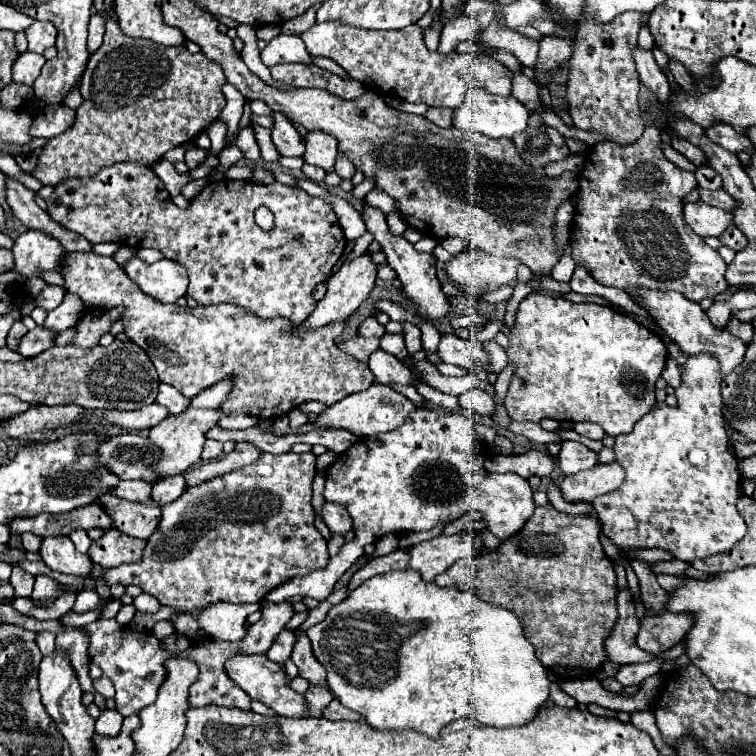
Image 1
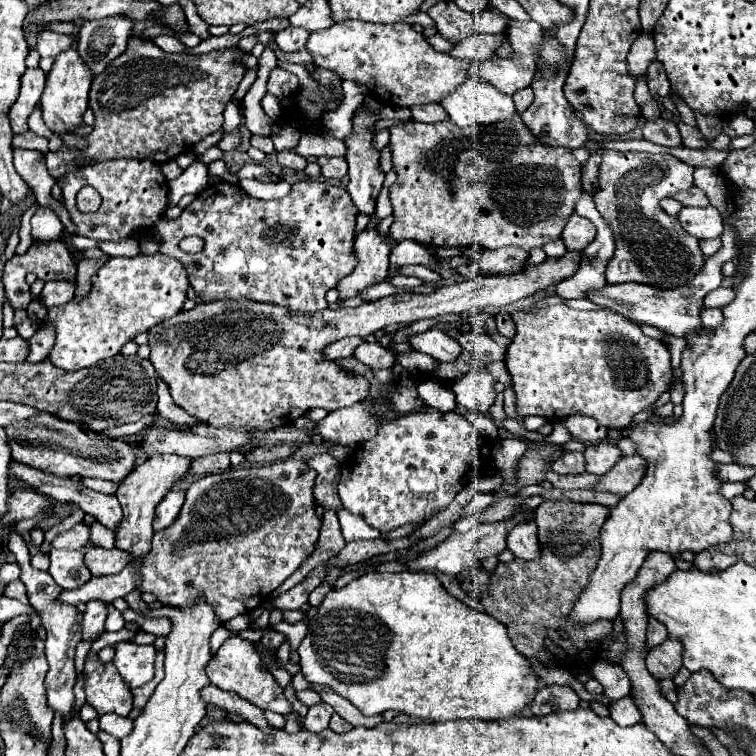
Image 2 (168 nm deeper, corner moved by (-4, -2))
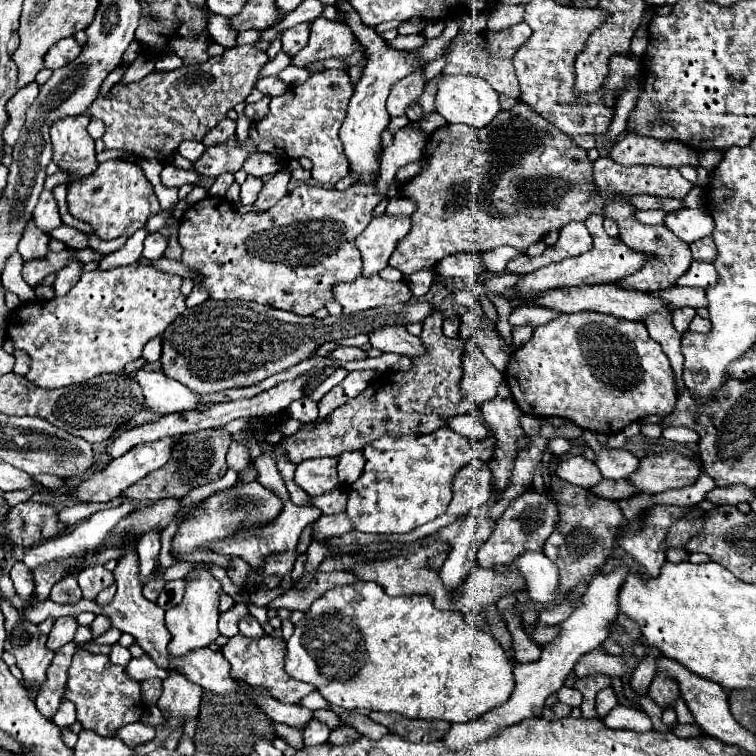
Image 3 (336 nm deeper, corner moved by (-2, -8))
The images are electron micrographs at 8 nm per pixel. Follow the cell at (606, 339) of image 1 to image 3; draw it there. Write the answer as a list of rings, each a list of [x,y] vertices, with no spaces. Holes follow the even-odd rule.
[[[599,312],[561,314],[547,326],[533,330],[531,340],[511,354],[505,370],[507,386],[525,414],[539,418],[567,418],[583,430],[615,434],[635,420],[657,414],[667,416],[677,402],[677,386],[671,364],[661,346],[651,340],[643,322],[619,320]]]

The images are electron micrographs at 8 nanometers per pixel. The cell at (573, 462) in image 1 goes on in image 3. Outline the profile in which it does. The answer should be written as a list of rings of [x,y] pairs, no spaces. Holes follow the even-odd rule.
[[[588,430],[583,431],[583,437],[597,454],[595,464],[599,466],[603,478],[623,480],[623,478],[629,478],[639,468],[639,458],[633,456],[631,452],[627,452],[627,450],[603,450],[599,446],[596,433]]]

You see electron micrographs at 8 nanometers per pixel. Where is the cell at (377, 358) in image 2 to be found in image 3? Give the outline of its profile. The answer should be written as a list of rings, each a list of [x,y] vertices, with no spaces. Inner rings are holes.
[[[339,346],[335,348],[333,352],[327,354],[327,358],[333,358],[333,360],[363,360],[367,354],[361,350],[361,348],[353,348],[353,346]]]

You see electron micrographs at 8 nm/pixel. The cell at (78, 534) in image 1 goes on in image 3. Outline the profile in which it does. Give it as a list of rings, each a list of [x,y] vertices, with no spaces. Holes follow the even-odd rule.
[[[123,502],[119,508],[97,512],[89,520],[83,520],[77,526],[73,526],[69,532],[33,546],[23,556],[21,562],[27,568],[35,568],[61,558],[69,558],[71,554],[77,554],[81,550],[91,550],[103,542],[111,526],[115,526],[121,518],[125,518],[135,508],[137,508],[137,502]]]

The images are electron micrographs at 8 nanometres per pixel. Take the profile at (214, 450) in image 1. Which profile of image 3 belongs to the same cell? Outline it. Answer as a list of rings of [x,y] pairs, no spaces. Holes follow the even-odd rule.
[[[209,428],[209,430],[199,430],[191,434],[187,440],[187,434],[173,446],[169,462],[129,486],[121,496],[127,500],[161,500],[161,498],[183,498],[187,492],[193,488],[199,488],[203,484],[221,480],[225,470],[227,470],[227,450],[231,446],[231,434],[223,428]]]

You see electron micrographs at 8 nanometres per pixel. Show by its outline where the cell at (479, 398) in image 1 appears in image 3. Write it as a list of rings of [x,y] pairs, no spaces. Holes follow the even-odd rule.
[[[473,338],[465,340],[465,354],[463,354],[463,394],[471,398],[477,406],[497,396],[497,388],[503,382],[503,374],[483,358],[483,352],[475,344]]]

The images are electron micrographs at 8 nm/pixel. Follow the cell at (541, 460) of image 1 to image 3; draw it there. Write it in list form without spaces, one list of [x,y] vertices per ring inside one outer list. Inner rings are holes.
[[[569,456],[559,464],[557,476],[565,482],[571,482],[573,486],[581,486],[581,488],[593,488],[597,486],[603,476],[597,468],[595,462],[583,458],[583,456]]]

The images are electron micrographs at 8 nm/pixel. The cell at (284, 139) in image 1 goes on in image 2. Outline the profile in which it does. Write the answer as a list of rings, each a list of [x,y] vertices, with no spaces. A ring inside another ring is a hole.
[[[293,148],[279,152],[277,154],[277,162],[281,166],[289,166],[289,168],[295,168],[295,170],[303,170],[307,166],[307,158],[303,158],[301,154],[297,154]]]

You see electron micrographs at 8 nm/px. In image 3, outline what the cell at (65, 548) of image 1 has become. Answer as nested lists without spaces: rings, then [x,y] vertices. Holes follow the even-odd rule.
[[[67,576],[61,582],[57,582],[53,586],[49,598],[57,604],[75,604],[75,602],[79,602],[81,600],[81,590],[79,590],[79,584],[75,582],[75,576]]]

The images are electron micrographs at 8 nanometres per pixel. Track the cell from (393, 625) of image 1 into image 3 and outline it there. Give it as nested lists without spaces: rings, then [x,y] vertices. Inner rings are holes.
[[[355,582],[347,586],[337,586],[329,592],[325,592],[321,598],[313,602],[313,606],[305,612],[305,616],[295,624],[295,630],[291,638],[287,640],[287,652],[285,652],[285,672],[293,676],[295,680],[313,684],[319,694],[339,706],[339,708],[367,708],[367,710],[383,710],[383,712],[397,712],[405,718],[417,718],[417,720],[447,720],[447,722],[469,722],[471,718],[483,716],[487,710],[503,704],[511,692],[513,692],[513,664],[505,658],[503,648],[483,630],[473,628],[459,612],[449,610],[437,610],[431,602],[431,598],[423,596],[387,596],[383,588],[375,582]]]

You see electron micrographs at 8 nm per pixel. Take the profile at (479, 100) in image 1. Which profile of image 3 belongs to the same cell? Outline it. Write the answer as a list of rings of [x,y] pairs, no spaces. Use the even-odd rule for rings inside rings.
[[[447,74],[439,76],[435,106],[437,106],[437,112],[449,124],[463,122],[473,128],[485,128],[501,112],[497,92],[483,78],[477,78],[477,76],[447,76]]]

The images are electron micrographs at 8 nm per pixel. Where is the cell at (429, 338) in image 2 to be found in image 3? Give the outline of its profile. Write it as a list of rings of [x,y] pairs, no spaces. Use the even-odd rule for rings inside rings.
[[[383,326],[379,330],[373,330],[369,334],[369,342],[381,352],[395,352],[409,358],[423,354],[419,338],[411,336],[403,326]]]

